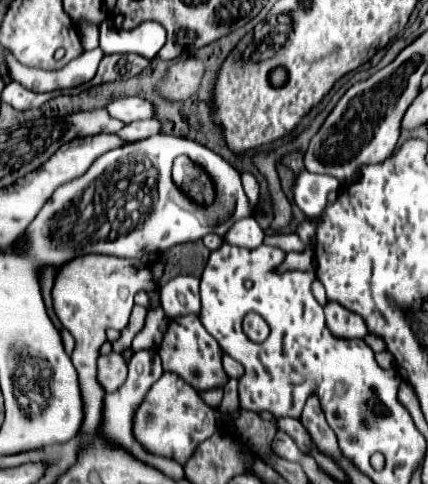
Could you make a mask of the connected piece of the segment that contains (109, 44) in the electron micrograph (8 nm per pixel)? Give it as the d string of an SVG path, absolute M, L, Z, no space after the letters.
M104 20L100 24L100 48L104 54L140 54L152 60L166 44L166 30L158 22L144 22L134 30L118 30Z

